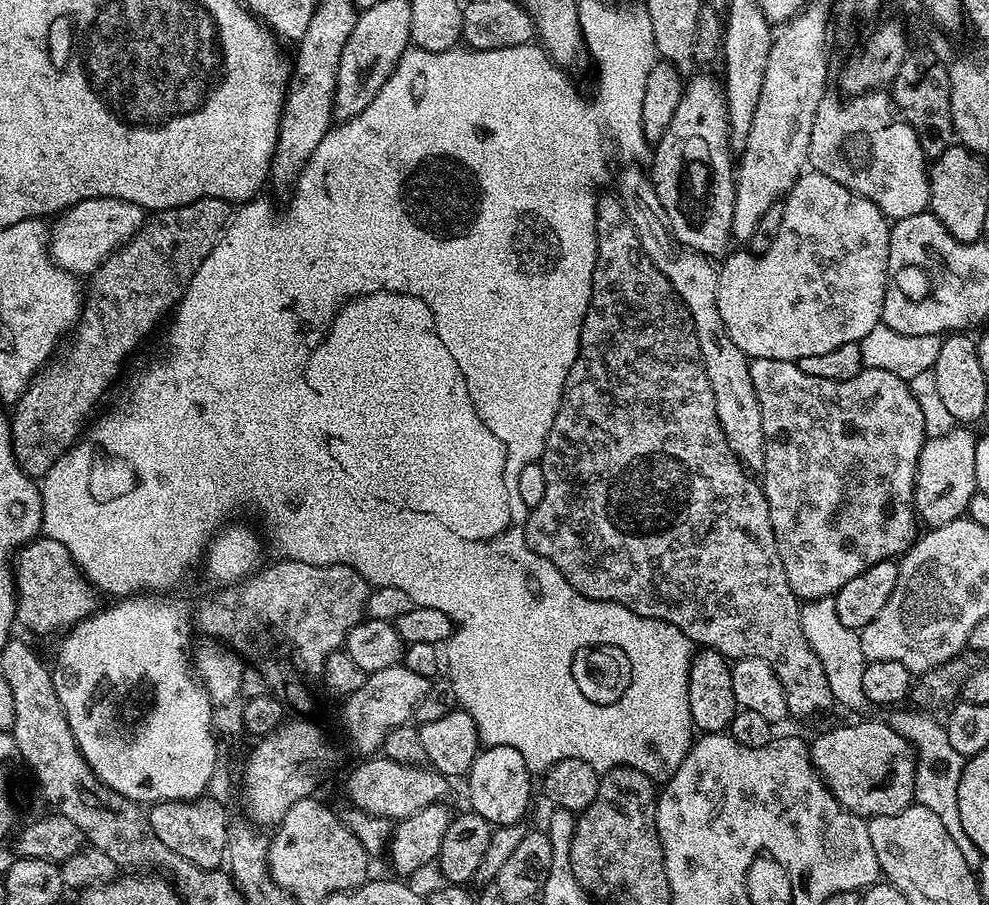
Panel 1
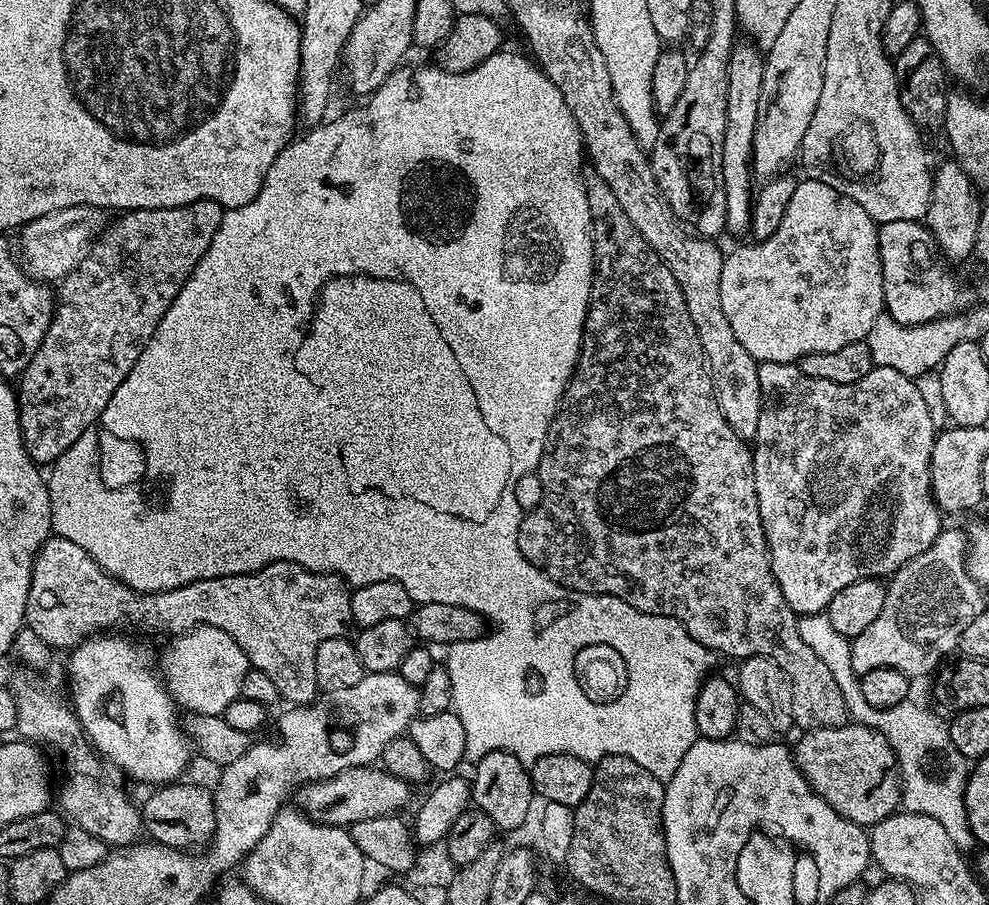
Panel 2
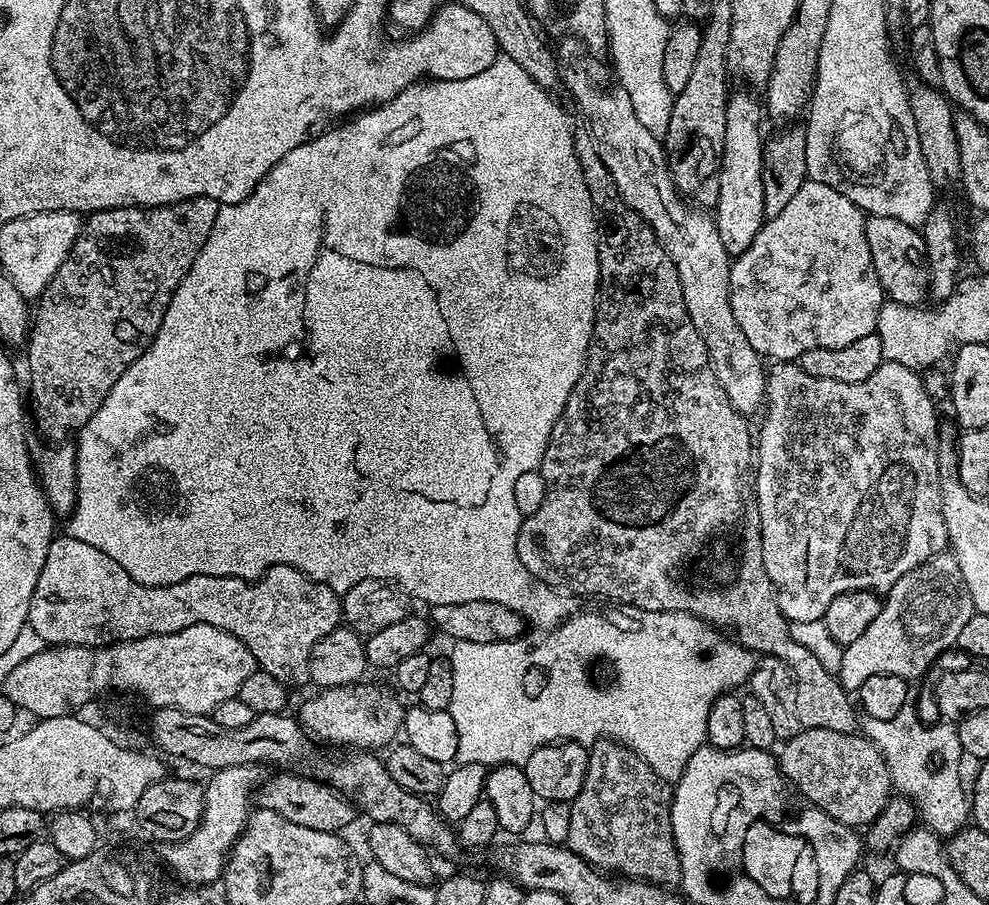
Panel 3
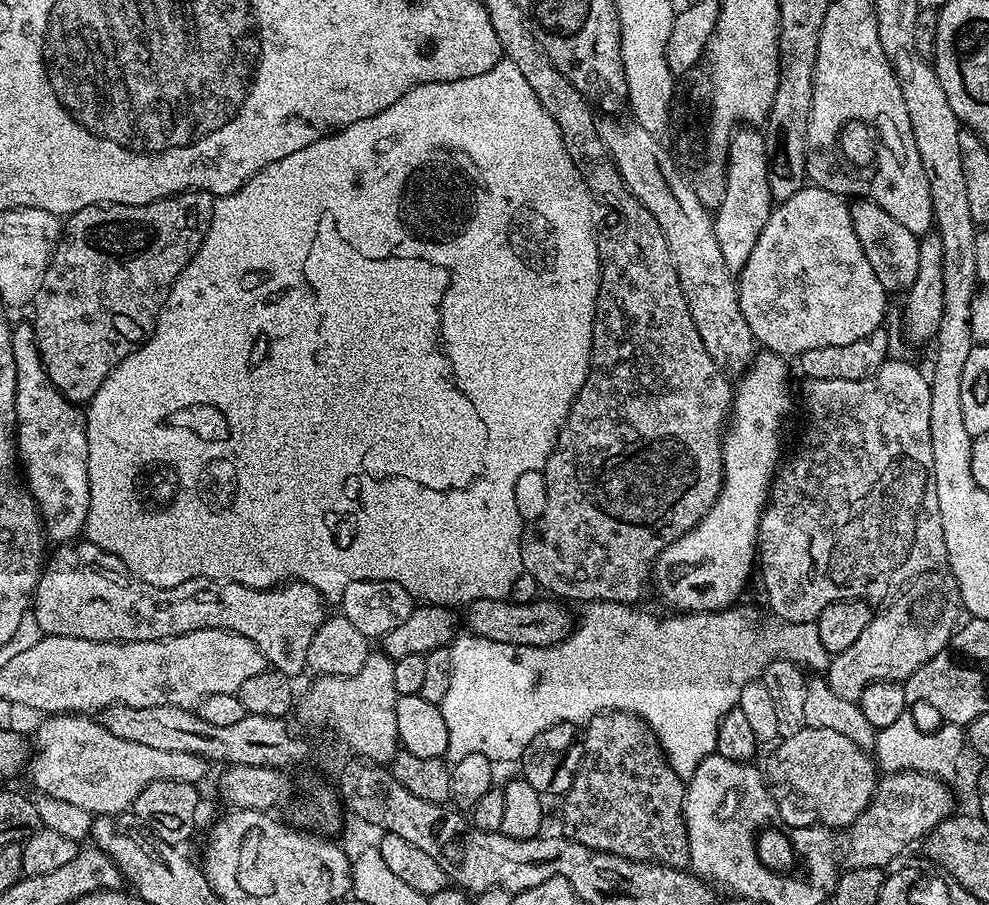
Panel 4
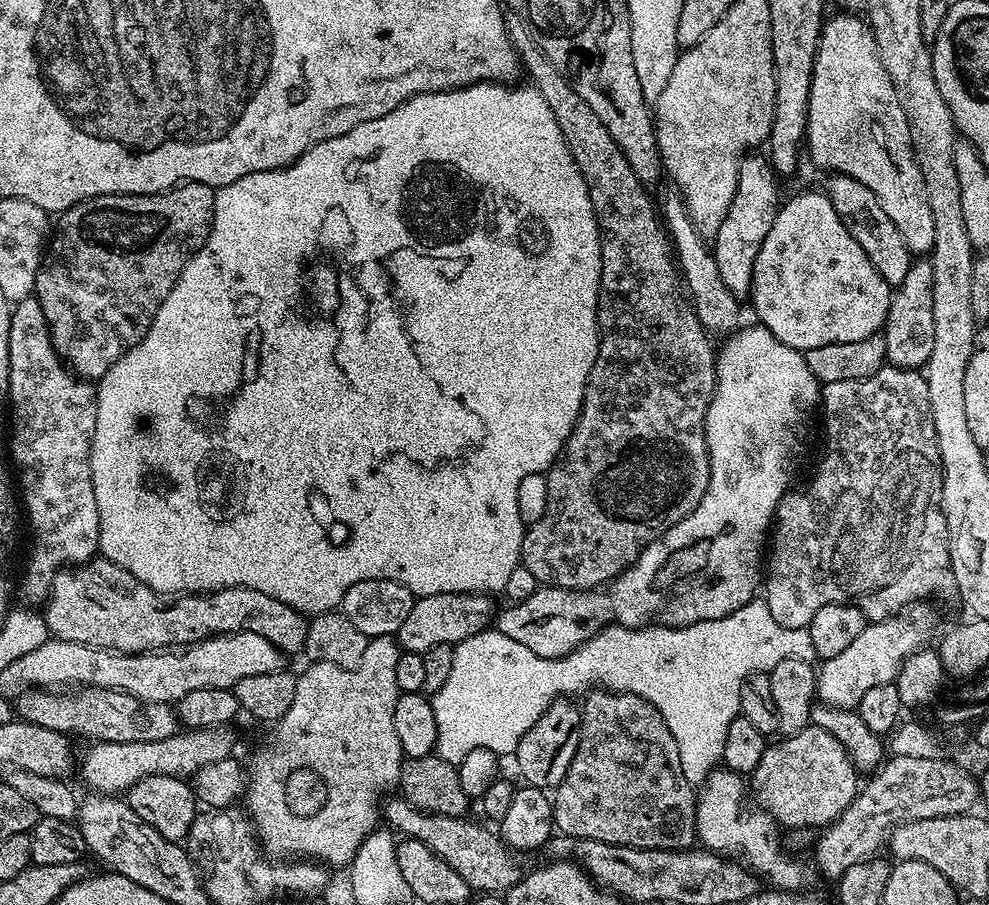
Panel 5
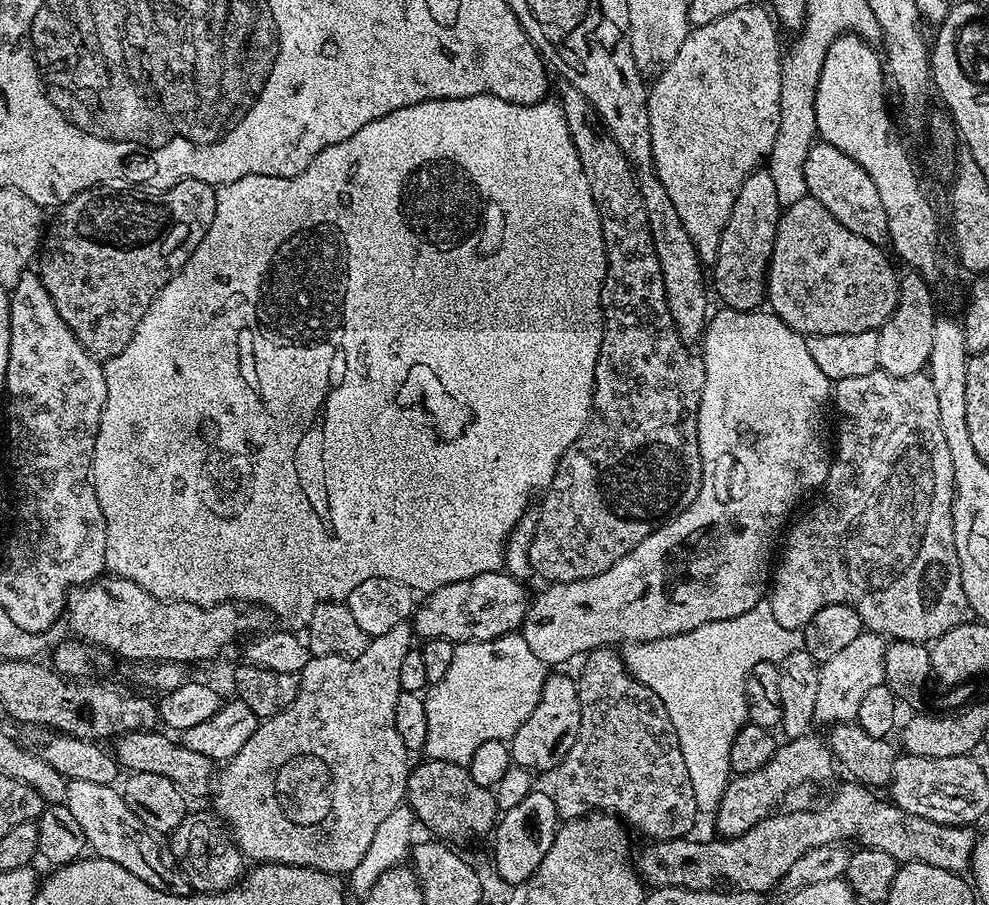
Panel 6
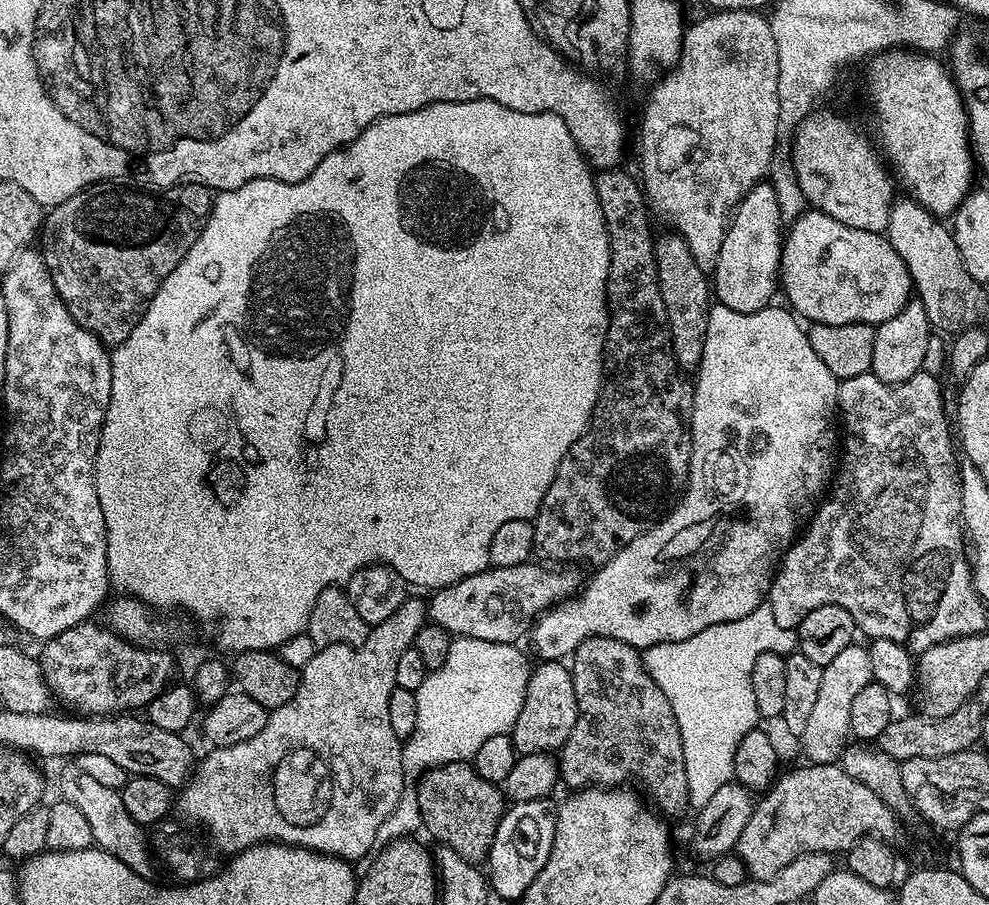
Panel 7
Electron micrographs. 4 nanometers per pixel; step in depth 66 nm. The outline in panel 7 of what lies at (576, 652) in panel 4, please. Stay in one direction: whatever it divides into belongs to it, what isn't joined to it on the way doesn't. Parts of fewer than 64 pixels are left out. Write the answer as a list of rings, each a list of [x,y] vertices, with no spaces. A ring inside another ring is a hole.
[[[765,602],[750,610],[746,618],[710,626],[682,642],[666,642],[643,649],[645,670],[658,682],[662,694],[670,698],[670,706],[678,718],[686,762],[688,802],[693,809],[706,806],[721,786],[730,783],[738,742],[742,742],[761,719],[750,682],[758,654],[788,654],[796,647],[796,629],[778,626]],[[473,636],[455,637],[446,661],[437,671],[429,672],[415,692],[417,725],[414,734],[403,743],[403,772],[407,779],[419,779],[425,772],[454,761],[467,763],[475,759],[483,742],[497,734],[511,733],[528,693],[530,663],[513,644],[486,642]]]

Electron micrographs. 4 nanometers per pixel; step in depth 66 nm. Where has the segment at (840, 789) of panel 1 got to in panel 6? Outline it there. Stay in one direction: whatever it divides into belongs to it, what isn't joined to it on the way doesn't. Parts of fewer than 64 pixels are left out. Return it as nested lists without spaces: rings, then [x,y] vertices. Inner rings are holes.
[[[816,734],[799,736],[793,740],[785,739],[776,749],[776,753],[758,770],[741,776],[733,775],[728,781],[726,790],[718,802],[714,819],[721,837],[735,838],[746,834],[758,822],[781,807],[780,804],[795,788],[804,788],[807,784],[824,784],[832,776],[834,757],[832,749]]]

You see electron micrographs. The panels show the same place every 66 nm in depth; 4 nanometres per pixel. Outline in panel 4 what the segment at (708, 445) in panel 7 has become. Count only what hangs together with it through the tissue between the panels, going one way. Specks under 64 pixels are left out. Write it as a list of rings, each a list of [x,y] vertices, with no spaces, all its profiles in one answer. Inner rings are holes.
[[[760,350],[752,357],[752,363],[743,373],[744,381],[734,388],[730,423],[724,433],[722,462],[724,463],[724,481],[720,487],[714,506],[682,538],[666,546],[656,557],[650,568],[651,583],[656,583],[656,592],[665,604],[665,609],[676,614],[689,612],[723,612],[733,607],[744,592],[748,579],[754,576],[758,564],[758,541],[760,539],[760,519],[773,479],[781,463],[780,423],[788,412],[788,364],[785,357],[775,352]],[[481,598],[471,601],[467,605],[468,628],[480,640],[544,648],[559,644],[572,631],[574,616],[572,620],[563,603],[552,598],[544,599],[548,600],[536,600],[533,604],[515,604],[512,598]]]

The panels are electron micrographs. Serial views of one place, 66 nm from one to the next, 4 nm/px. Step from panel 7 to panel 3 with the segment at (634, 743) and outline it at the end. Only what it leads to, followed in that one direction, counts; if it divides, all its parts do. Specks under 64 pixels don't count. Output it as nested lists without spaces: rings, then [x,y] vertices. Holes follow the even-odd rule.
[[[607,738],[597,740],[588,748],[588,765],[582,790],[568,804],[570,830],[566,847],[605,874],[619,874],[633,880],[645,880],[661,886],[680,883],[680,855],[672,829],[672,789],[638,753]]]

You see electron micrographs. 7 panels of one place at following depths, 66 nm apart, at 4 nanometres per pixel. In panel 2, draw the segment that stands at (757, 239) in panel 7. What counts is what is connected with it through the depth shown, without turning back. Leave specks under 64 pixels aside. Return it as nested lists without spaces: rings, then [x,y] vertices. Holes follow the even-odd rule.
[[[733,43],[730,66],[726,78],[726,134],[722,138],[722,186],[726,186],[725,229],[740,236],[752,226],[752,202],[754,199],[754,173],[752,151],[754,130],[758,126],[758,94],[762,94],[762,74],[765,53],[755,43]]]

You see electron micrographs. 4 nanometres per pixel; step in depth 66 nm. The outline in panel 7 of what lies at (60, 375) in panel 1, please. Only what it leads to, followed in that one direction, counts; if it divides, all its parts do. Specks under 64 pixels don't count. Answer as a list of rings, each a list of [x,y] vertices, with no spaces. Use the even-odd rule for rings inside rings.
[[[112,182],[89,184],[78,194],[66,198],[66,202],[55,205],[49,211],[52,213],[43,217],[42,235],[38,240],[54,290],[58,290],[66,310],[70,310],[78,326],[90,330],[90,334],[98,337],[105,346],[120,344],[130,330],[134,330],[158,286],[162,286],[165,278],[179,266],[190,246],[194,246],[202,234],[214,199],[213,193],[199,182],[181,182],[157,191],[157,196],[123,192],[120,188],[123,187]]]

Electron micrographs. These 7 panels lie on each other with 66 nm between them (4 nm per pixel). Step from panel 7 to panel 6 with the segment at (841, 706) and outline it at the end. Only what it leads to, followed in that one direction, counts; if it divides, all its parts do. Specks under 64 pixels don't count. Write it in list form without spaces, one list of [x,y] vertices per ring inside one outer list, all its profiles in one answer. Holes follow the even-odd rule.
[[[863,631],[850,646],[844,647],[834,658],[820,664],[818,695],[814,705],[814,721],[817,725],[851,724],[858,714],[858,706],[872,687],[885,683],[885,637],[878,632]]]

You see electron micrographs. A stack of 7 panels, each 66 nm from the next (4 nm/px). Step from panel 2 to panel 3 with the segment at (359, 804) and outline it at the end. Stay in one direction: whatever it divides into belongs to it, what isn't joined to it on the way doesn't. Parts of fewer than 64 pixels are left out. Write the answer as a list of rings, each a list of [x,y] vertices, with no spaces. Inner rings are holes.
[[[287,770],[277,771],[255,789],[254,804],[256,808],[274,810],[282,814],[286,822],[298,822],[298,826],[310,826],[310,830],[343,833],[344,827],[358,816],[358,809],[343,792],[334,790],[329,784],[313,780],[311,776],[302,776]]]

